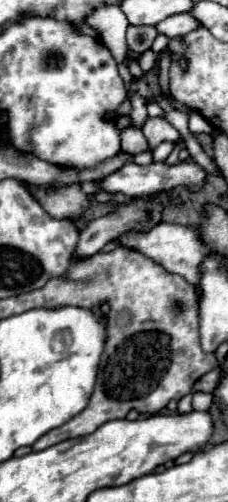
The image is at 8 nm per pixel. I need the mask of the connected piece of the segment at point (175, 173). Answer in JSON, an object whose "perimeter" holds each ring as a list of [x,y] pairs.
{"perimeter":[[[188,159],[188,161],[176,163],[174,167],[170,167],[168,163],[152,163],[148,167],[140,167],[136,163],[126,163],[126,167],[118,169],[116,173],[108,175],[106,179],[102,179],[100,189],[134,197],[134,195],[158,195],[158,191],[172,191],[178,187],[186,187],[188,191],[198,191],[198,189],[202,189],[204,183],[206,183],[206,171],[198,163]]]}

